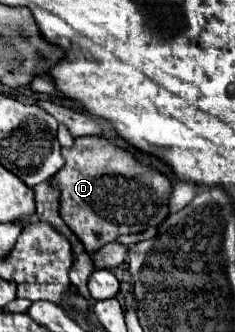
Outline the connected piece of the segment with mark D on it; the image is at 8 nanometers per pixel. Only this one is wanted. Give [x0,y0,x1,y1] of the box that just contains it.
[52,137,172,255]

